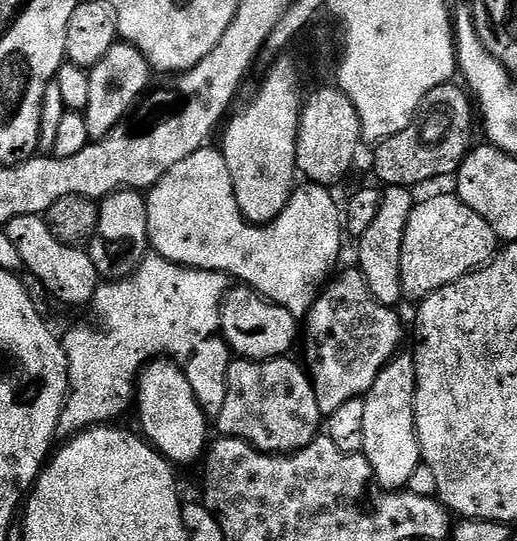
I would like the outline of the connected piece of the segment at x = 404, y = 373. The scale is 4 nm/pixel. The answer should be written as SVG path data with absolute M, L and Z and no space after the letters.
M405 355L394 356L379 378L375 378L375 386L371 386L371 390L363 397L363 455L369 460L372 479L390 490L404 489L411 474L423 464L413 409L417 389L417 362L412 355Z

